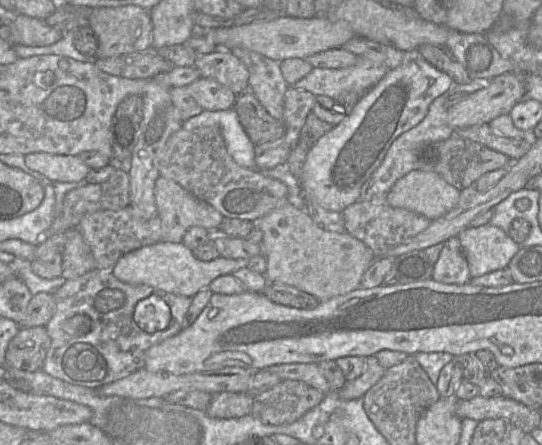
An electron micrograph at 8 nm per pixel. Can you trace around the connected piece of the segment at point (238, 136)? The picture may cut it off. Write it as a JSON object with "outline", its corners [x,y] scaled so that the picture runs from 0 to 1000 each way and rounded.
{"outline":[[[430,240],[402,249],[375,247],[369,256],[336,274],[336,288],[343,292],[384,283],[406,288],[419,342],[437,371],[476,382],[470,366],[469,324],[443,279]]]}

